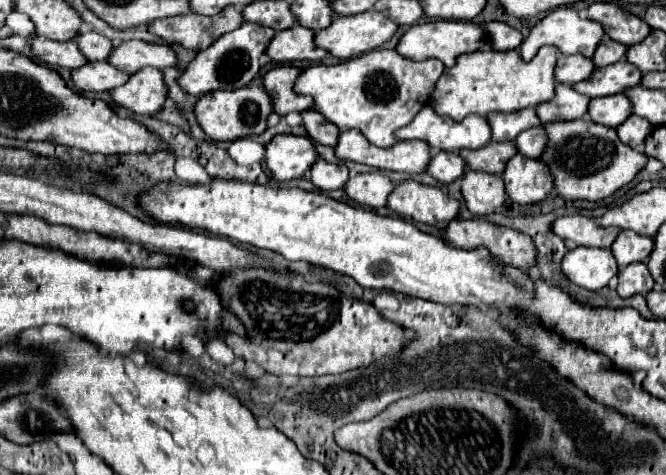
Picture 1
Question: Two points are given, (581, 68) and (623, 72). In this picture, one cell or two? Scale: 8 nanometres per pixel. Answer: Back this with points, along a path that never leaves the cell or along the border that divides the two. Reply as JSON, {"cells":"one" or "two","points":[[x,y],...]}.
{"cells":"two","points":[[572,86],[576,83],[588,80],[588,77],[591,77],[597,68]]}

